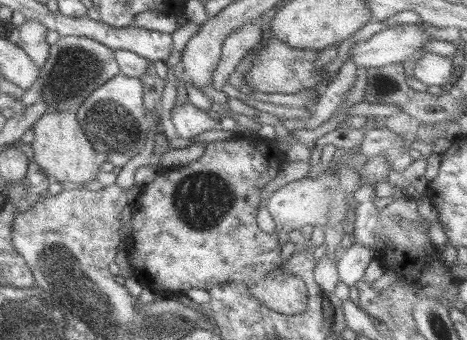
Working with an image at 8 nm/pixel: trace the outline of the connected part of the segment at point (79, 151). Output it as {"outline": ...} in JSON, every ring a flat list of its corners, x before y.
{"outline":[[50,110,37,118,31,126,33,141,33,160,47,180,61,183,62,188,80,188,83,183,94,179,99,173,99,164,96,162,99,147,92,145,83,130,81,130,75,114,69,111]]}

